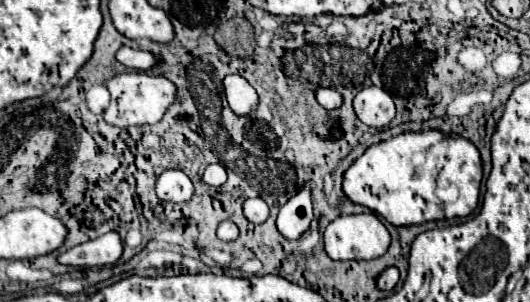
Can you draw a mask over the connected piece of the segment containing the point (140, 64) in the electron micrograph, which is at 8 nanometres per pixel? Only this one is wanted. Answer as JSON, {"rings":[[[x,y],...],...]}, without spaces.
{"rings":[[[122,46],[118,52],[116,52],[116,58],[128,66],[128,68],[134,68],[134,70],[148,70],[152,64],[154,64],[154,56],[150,52],[142,52],[142,50],[134,50],[134,48],[128,48],[128,46]]]}

